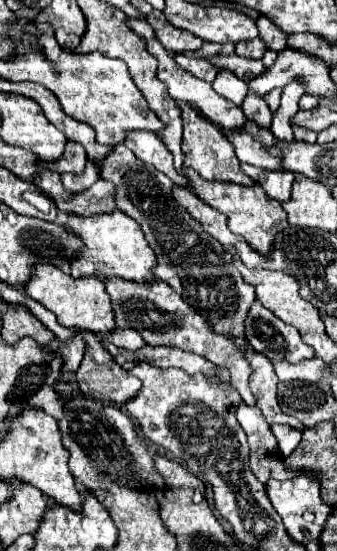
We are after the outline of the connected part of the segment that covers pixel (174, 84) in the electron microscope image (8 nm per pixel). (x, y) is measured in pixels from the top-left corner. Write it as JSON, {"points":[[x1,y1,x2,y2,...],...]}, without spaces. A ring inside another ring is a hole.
{"points":[[132,18,132,20,130,20,130,28,132,28,138,36,146,38,148,52,154,54,154,56,158,58,158,62,160,62,160,64,158,64,158,78,166,84,166,88,168,88,168,92,170,92,170,96,172,96,174,100,194,102,194,106,196,106,204,116,208,116,210,120,214,120,214,122,218,122,218,124,222,124,222,126,228,126,228,128,240,128,240,126,246,122,246,116,244,116,242,108,238,108,236,104,230,104,226,98,218,96,218,94,214,92,212,84,208,84,208,82,196,78,196,76,190,76,190,72,184,72,180,66,176,66,172,54,166,52,166,50,162,48,162,44,158,42,158,38,154,36,152,26,148,26,144,20,134,20,134,18]]}

